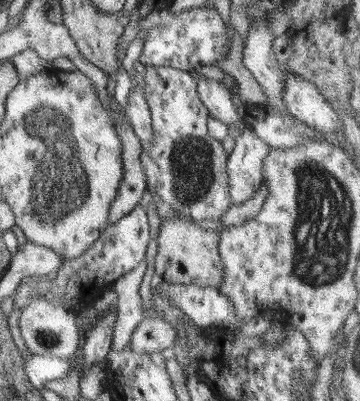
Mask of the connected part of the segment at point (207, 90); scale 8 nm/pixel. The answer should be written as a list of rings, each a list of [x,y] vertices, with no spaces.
[[[193,71],[193,78],[197,81],[198,95],[201,102],[207,107],[211,117],[220,120],[227,126],[244,130],[246,123],[238,115],[231,101],[231,90],[221,82],[201,77]]]

